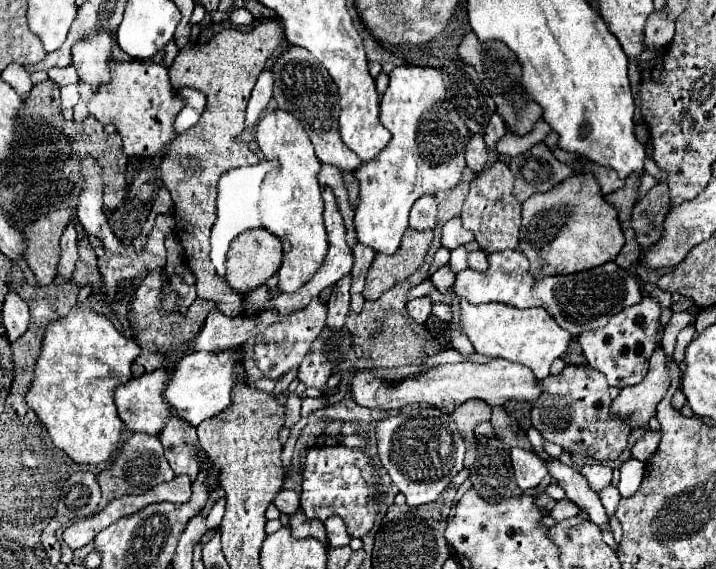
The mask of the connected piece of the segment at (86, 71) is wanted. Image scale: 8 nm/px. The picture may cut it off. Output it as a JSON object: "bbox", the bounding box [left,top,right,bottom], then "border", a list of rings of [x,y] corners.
{"bbox":[72,32,112,88],"border":[[[100,32],[92,38],[78,40],[76,46],[72,48],[72,66],[78,70],[80,82],[90,84],[94,88],[102,86],[104,82],[110,82],[110,68],[108,68],[110,62],[112,62],[112,38],[106,32]]]}

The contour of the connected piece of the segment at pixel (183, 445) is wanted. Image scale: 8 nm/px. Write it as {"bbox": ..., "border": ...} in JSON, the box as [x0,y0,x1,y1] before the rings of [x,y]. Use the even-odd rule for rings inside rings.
{"bbox":[158,416,200,480],"border":[[[172,416],[158,438],[172,470],[176,474],[188,474],[190,480],[196,480],[196,474],[200,472],[196,428],[182,418]]]}

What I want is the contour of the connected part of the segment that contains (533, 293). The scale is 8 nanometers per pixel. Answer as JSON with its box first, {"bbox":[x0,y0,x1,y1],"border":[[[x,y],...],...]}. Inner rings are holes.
{"bbox":[452,250,642,336],"border":[[[502,250],[488,256],[488,270],[462,270],[456,274],[452,292],[458,298],[464,298],[472,304],[486,304],[486,302],[502,302],[512,304],[518,308],[544,308],[560,328],[568,330],[572,336],[578,336],[588,330],[596,330],[606,326],[610,316],[620,310],[622,304],[638,304],[642,300],[642,290],[638,280],[628,274],[628,270],[616,266],[614,262],[602,264],[598,268],[578,272],[572,276],[546,276],[542,280],[534,280],[528,272],[530,262],[518,250]]]}

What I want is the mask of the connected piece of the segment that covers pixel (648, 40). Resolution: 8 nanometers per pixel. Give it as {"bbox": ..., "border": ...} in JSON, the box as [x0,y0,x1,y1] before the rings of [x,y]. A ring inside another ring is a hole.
{"bbox":[644,12,674,50],"border":[[[654,12],[644,28],[644,50],[666,48],[674,36],[674,22],[664,16],[664,12]]]}

